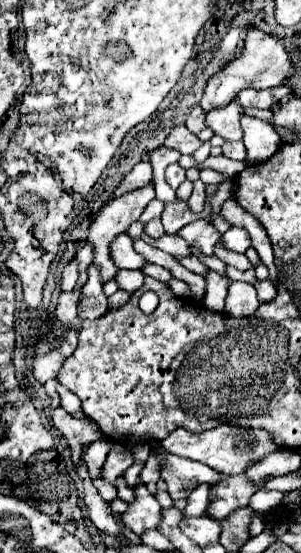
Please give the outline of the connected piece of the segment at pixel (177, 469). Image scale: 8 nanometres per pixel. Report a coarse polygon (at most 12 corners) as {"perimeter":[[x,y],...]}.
{"perimeter":[[158,450],[172,500],[198,484],[216,484],[216,470]]}

